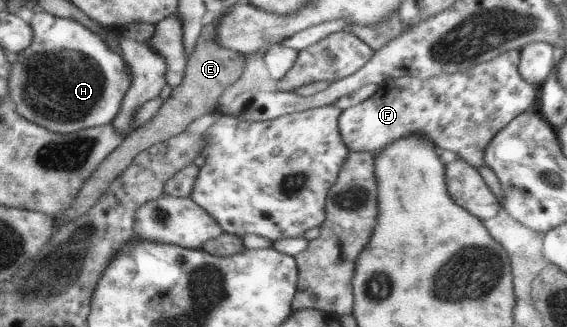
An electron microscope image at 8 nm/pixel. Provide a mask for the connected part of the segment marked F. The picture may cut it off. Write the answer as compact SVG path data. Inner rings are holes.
M509 50L489 61L469 65L452 74L441 74L424 81L405 76L383 83L371 97L342 111L338 121L341 124L343 141L349 151L369 152L375 157L375 154L389 148L397 140L422 134L423 138L429 138L439 149L455 153L459 160L466 161L481 171L486 165L485 148L494 135L520 113L531 109L537 99L537 90L540 87L523 79L522 74L519 73L520 65L521 53L517 50Z

